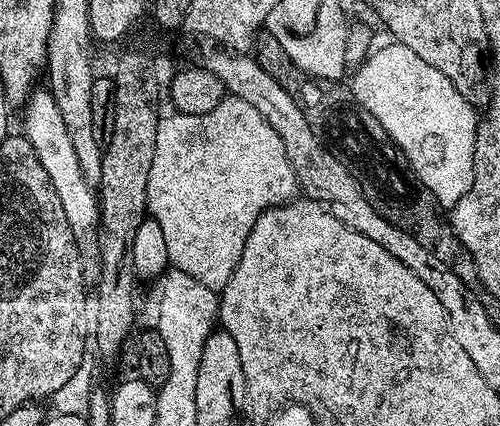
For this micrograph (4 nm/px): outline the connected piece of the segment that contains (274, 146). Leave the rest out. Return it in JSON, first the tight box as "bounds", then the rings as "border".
{"bounds":[147,96,297,292],"border":[[[226,96],[221,98],[215,104],[215,108],[211,108],[209,112],[202,114],[169,112],[166,118],[164,115],[158,121],[151,172],[147,176],[147,214],[150,219],[159,224],[159,228],[163,228],[163,240],[167,240],[167,256],[172,269],[187,272],[187,276],[199,280],[199,284],[207,284],[207,288],[218,292],[224,290],[227,280],[231,280],[231,276],[239,264],[239,256],[243,256],[243,244],[257,217],[273,203],[292,195],[289,193],[295,190],[296,186],[297,177],[293,175],[293,169],[287,160],[287,152],[283,148],[283,142],[279,140],[279,134],[267,124],[267,120],[263,120],[263,116],[259,112],[255,112],[255,108],[251,108],[251,104],[247,104],[247,100]]]}

